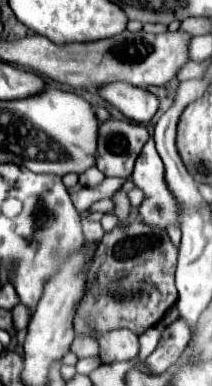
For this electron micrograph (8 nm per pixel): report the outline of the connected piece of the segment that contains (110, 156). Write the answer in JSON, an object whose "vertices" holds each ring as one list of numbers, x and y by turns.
{"vertices":[[108,118,98,128,96,168,104,176,130,176,134,162,148,140,148,130,130,120]]}

